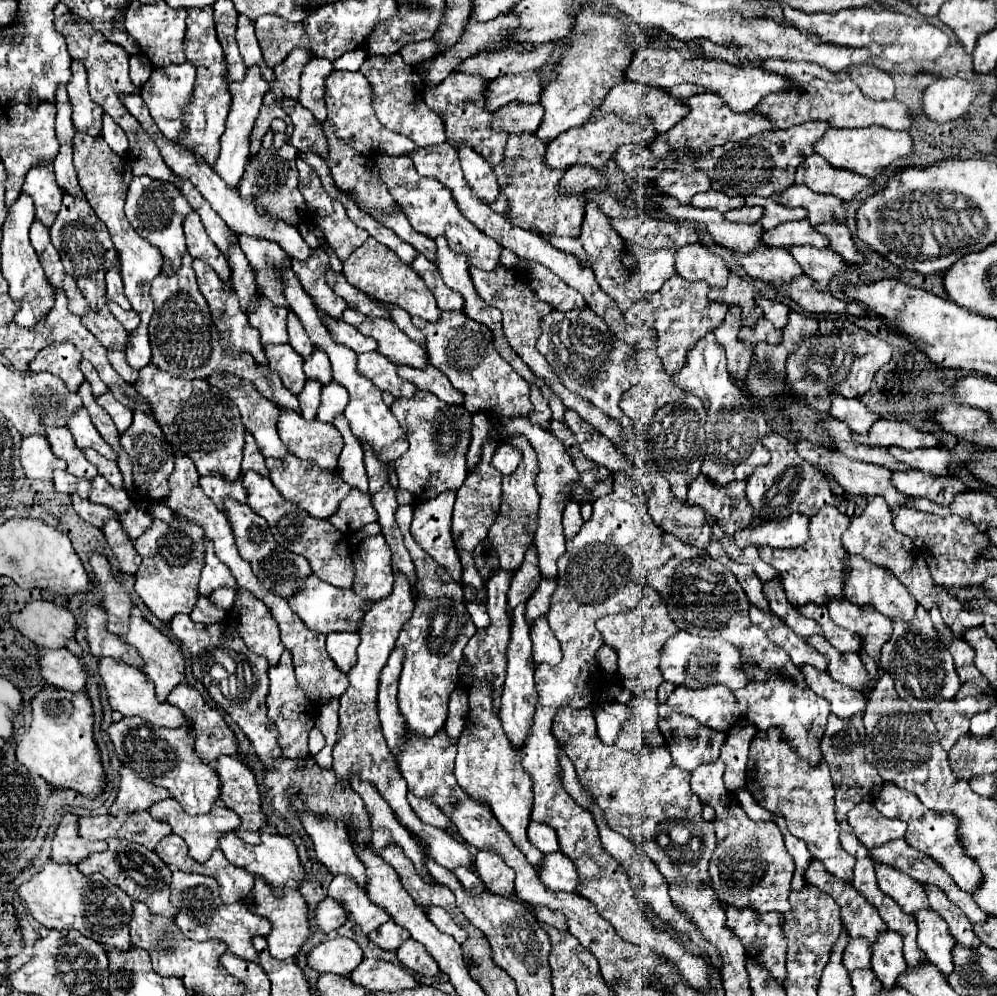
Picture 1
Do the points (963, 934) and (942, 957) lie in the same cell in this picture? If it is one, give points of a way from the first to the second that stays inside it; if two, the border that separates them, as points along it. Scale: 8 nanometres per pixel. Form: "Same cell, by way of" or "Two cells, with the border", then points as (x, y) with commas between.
Two cells, with the border (929, 909), (935, 910), (935, 913), (940, 914), (943, 921), (947, 922), (951, 937), (954, 937), (955, 943)

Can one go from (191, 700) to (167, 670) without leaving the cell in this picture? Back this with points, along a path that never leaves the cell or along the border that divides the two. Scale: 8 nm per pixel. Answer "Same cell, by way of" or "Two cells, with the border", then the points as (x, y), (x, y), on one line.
Two cells, with the border (166, 703), (167, 697), (170, 695), (170, 692), (174, 688), (176, 688), (176, 686), (179, 686), (183, 682)

